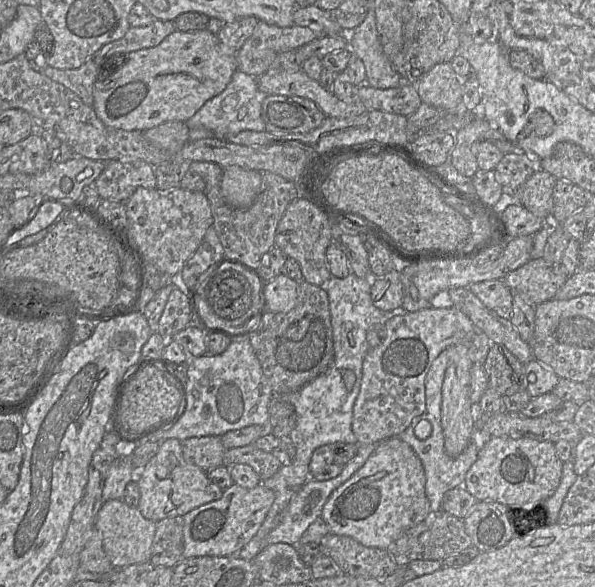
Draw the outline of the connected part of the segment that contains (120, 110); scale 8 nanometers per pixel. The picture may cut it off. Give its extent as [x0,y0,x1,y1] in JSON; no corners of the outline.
[92,29,237,131]

